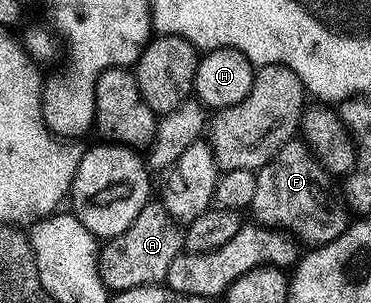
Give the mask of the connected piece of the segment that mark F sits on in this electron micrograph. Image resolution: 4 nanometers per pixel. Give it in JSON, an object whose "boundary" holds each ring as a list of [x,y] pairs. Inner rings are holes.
{"boundary":[[[305,142],[285,143],[256,172],[256,193],[249,205],[249,210],[254,211],[253,222],[264,227],[281,229],[299,244],[307,243],[305,246],[310,249],[336,241],[336,237],[340,237],[340,233],[344,233],[350,226],[352,219],[339,196],[338,199],[334,196],[330,182],[331,176],[314,158]]]}

